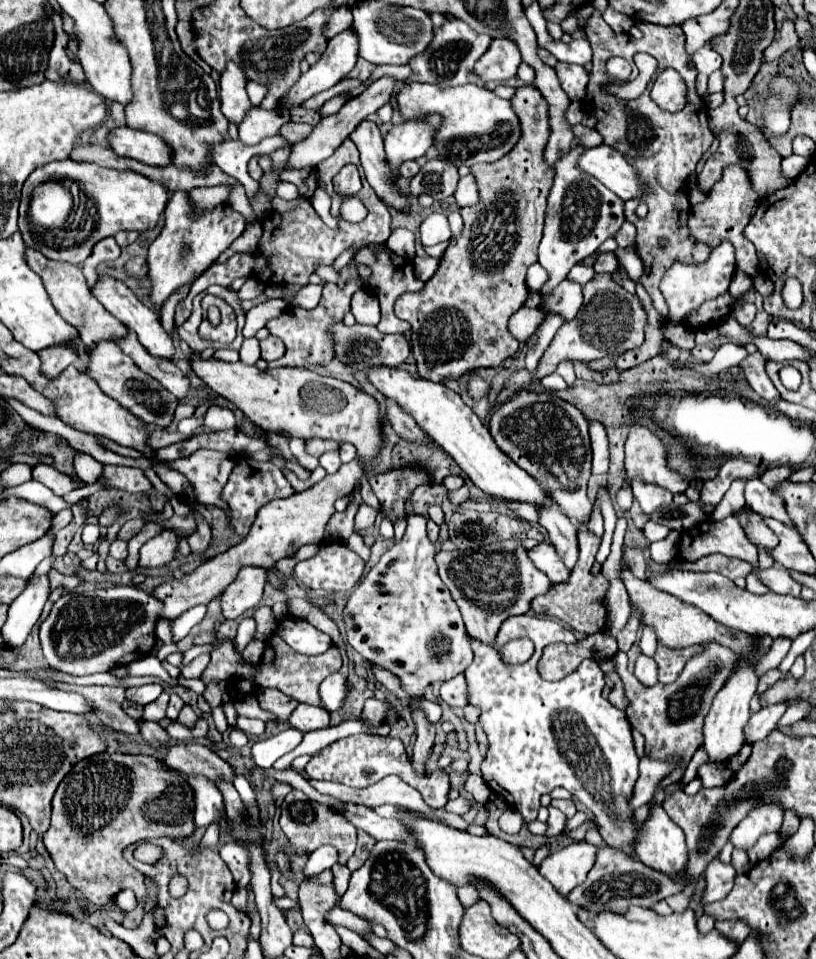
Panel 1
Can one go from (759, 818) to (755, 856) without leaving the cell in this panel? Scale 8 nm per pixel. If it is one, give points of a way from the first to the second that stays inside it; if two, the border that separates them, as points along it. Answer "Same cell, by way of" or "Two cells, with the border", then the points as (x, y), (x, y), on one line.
Two cells, with the border (746, 850), (752, 848), (754, 846), (754, 843), (756, 843), (756, 841), (761, 836), (779, 833)

